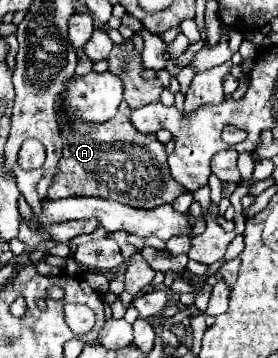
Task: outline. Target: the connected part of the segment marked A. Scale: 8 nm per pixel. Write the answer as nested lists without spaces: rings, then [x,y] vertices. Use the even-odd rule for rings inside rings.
[[[122,102],[118,114],[104,124],[86,126],[84,120],[68,120],[62,112],[58,112],[58,124],[64,148],[52,188],[48,188],[50,200],[96,196],[110,198],[132,208],[156,208],[186,192],[168,172],[164,144],[160,144],[154,134],[140,134],[132,126],[128,104]]]

